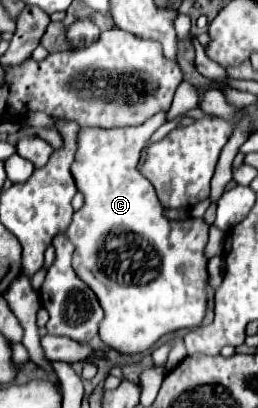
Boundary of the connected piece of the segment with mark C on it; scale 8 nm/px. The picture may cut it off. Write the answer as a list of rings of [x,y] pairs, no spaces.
[[[157,112],[141,126],[111,130],[83,128],[77,138],[77,154],[71,166],[77,190],[85,196],[83,208],[73,214],[73,222],[67,228],[67,236],[75,244],[73,268],[77,276],[97,294],[105,310],[105,318],[99,324],[101,340],[125,354],[149,350],[163,334],[201,326],[207,312],[205,246],[209,240],[209,226],[203,218],[187,218],[181,222],[167,220],[155,188],[137,170],[141,150],[149,142],[151,134],[165,124],[165,118],[167,112]]]

